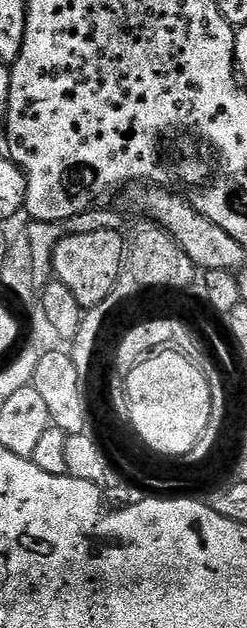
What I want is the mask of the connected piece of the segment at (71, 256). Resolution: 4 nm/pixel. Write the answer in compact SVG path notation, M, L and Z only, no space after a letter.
M114 230L64 237L53 251L55 280L66 285L84 311L90 310L104 302L110 291L114 291L124 267L125 252L125 238Z

